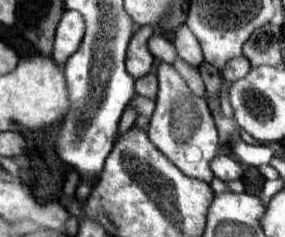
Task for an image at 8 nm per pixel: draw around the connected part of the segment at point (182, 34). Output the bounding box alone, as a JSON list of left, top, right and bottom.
[175,24,203,66]

